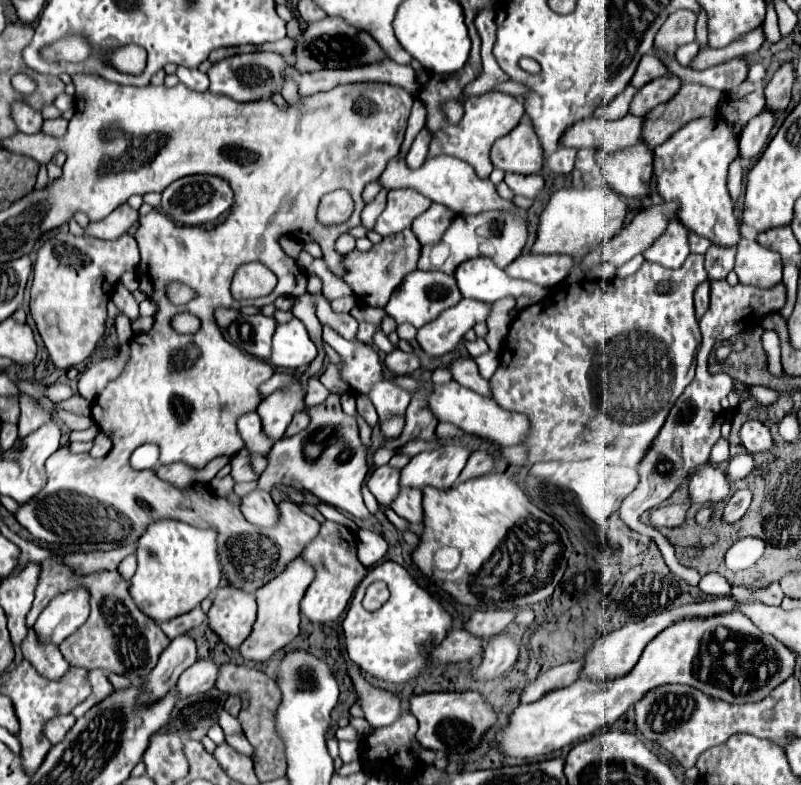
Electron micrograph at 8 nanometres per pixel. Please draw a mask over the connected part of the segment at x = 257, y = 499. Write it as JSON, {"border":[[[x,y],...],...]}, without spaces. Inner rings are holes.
{"border":[[[254,488],[250,494],[242,496],[242,514],[246,520],[258,526],[274,526],[276,524],[276,504],[270,492]]]}

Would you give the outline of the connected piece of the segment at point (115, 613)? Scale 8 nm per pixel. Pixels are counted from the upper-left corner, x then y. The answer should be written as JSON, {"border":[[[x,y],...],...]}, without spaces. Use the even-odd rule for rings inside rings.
{"border":[[[58,556],[40,562],[40,576],[36,586],[34,604],[26,616],[26,626],[32,628],[40,612],[62,592],[84,588],[90,594],[90,616],[74,634],[70,634],[62,644],[60,652],[70,666],[80,666],[86,670],[100,668],[120,676],[126,676],[132,682],[148,676],[148,672],[156,666],[158,656],[170,644],[170,638],[162,632],[162,628],[146,616],[134,602],[130,594],[130,582],[124,580],[118,572],[92,572],[92,574],[76,574],[70,566],[66,566]]]}

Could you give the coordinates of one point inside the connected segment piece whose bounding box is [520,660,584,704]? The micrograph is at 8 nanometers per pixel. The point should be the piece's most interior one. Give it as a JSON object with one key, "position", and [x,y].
{"position":[561,676]}

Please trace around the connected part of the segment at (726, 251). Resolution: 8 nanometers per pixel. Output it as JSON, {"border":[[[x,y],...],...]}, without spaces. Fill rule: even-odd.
{"border":[[[710,246],[706,252],[706,272],[708,272],[708,280],[726,280],[728,272],[732,272],[734,268],[734,254],[736,250],[730,248],[714,248]]]}

